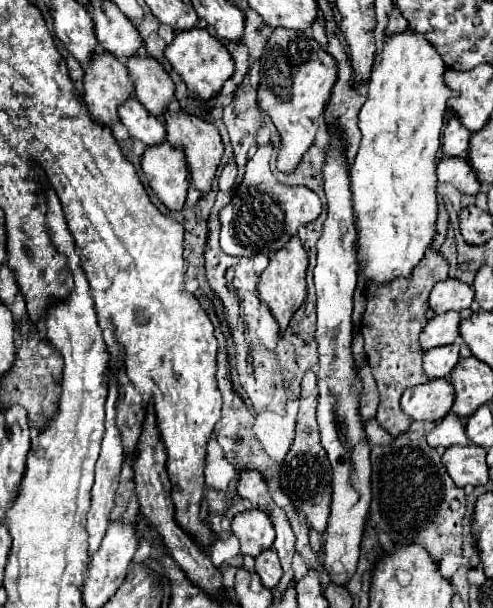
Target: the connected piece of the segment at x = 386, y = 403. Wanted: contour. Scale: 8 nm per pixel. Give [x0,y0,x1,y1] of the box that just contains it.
[361,248,449,438]

